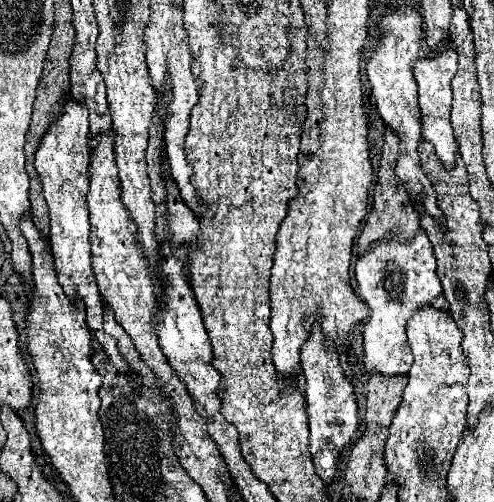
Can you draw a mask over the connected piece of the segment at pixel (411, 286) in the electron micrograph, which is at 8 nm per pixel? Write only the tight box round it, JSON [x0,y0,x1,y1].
[356,230,442,376]

